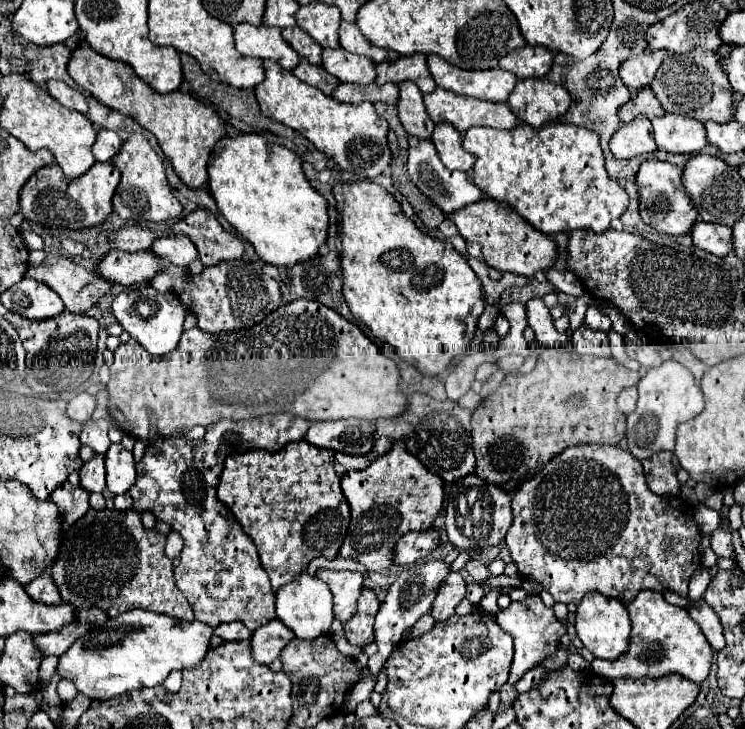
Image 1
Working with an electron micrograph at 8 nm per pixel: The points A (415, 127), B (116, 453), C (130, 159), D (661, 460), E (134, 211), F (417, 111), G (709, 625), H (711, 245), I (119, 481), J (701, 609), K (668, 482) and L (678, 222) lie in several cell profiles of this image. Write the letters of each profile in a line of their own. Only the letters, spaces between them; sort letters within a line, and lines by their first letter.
A F
B I
C E
D K
G J
H
L

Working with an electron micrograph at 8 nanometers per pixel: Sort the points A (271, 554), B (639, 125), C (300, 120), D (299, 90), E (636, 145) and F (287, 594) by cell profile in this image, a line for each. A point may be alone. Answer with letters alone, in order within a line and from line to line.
A
B E
C D
F

